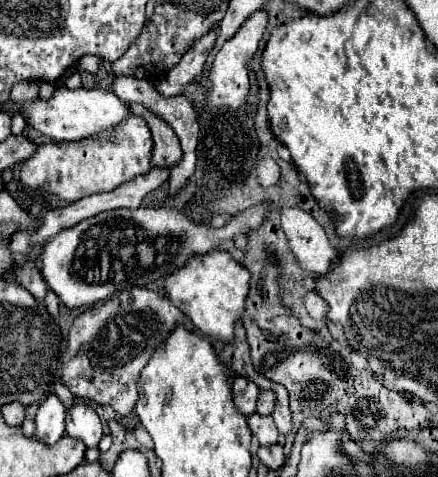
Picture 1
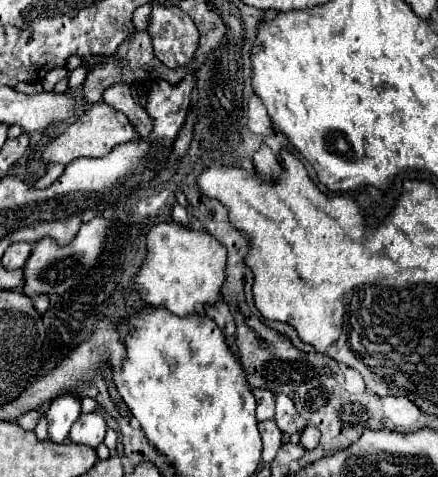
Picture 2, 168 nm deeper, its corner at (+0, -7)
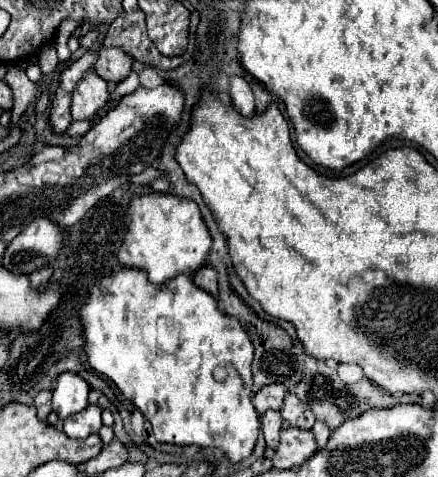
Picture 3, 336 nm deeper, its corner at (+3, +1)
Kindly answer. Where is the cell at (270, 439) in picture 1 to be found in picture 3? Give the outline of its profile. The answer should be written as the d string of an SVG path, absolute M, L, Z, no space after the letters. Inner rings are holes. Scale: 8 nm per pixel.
M267 410L263 416L261 416L261 428L263 428L263 436L265 436L265 442L267 442L267 448L275 450L279 446L279 432L281 432L281 424L283 424L283 418L277 410Z

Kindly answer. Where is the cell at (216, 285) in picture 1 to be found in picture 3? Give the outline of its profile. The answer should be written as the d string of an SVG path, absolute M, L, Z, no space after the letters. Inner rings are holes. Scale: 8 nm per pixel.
M175 194L135 196L129 206L129 230L117 254L123 268L141 270L151 284L163 284L179 274L197 272L211 252L211 234L203 224L199 206Z

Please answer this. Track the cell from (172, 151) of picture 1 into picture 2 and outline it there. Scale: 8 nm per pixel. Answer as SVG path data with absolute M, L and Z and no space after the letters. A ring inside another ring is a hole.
M118 82L118 84L112 84L110 88L106 88L104 100L106 100L110 106L114 106L116 110L124 112L126 118L130 120L130 124L136 128L136 132L138 132L140 136L148 136L148 134L150 134L152 120L146 116L146 110L142 110L142 106L134 100L132 90L130 90L128 84Z

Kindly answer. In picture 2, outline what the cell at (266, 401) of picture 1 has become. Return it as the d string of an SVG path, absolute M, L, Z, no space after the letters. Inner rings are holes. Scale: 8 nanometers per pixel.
M278 394L276 396L276 414L274 420L278 424L278 428L286 434L294 434L294 432L302 432L308 422L296 412L294 402L286 396L286 394Z

